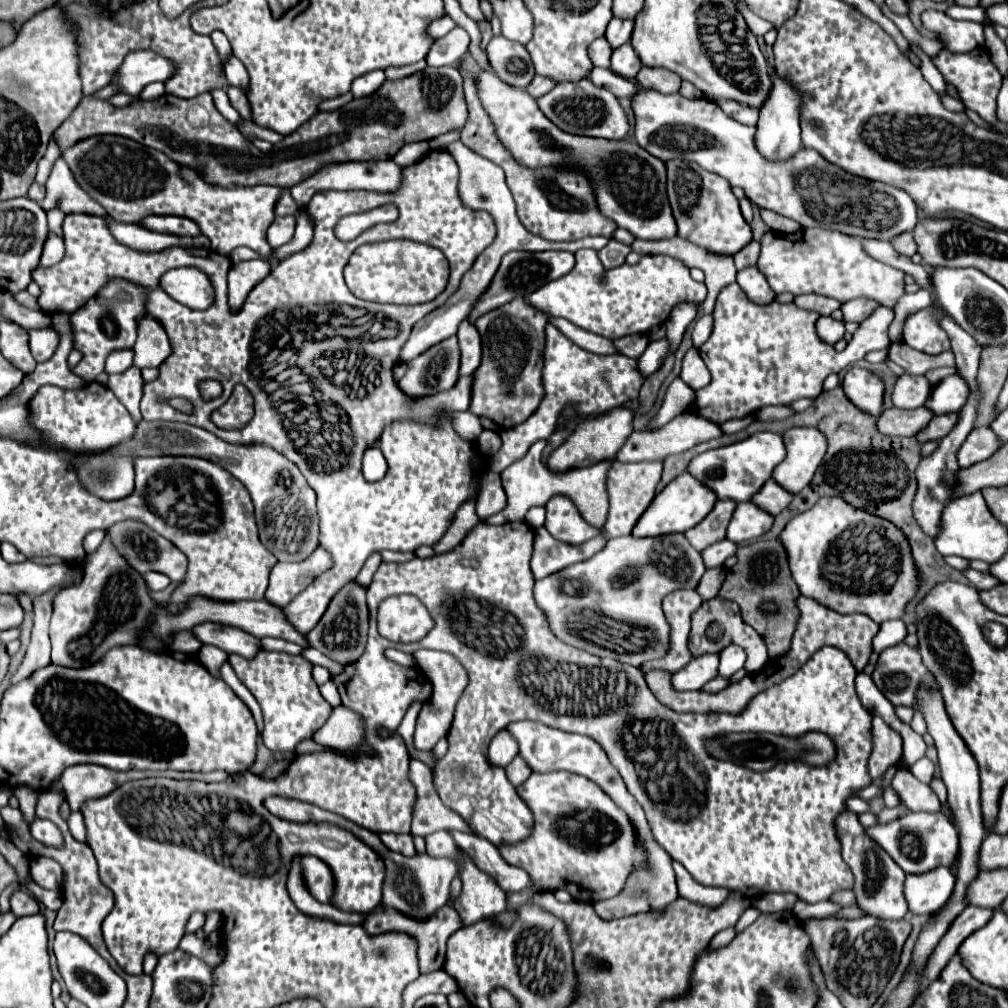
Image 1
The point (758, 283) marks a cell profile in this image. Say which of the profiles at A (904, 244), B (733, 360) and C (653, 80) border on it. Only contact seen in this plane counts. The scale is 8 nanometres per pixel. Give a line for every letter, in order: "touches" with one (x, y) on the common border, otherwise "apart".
A: apart
B: touches (750, 299)
C: apart

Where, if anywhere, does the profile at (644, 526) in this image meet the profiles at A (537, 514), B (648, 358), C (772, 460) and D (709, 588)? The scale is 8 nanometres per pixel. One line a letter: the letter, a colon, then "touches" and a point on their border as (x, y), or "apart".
A: apart
B: apart
C: touches (702, 484)
D: apart

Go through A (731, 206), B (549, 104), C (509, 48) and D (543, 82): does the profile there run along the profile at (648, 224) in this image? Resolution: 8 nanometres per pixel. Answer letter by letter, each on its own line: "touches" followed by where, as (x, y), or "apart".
A: touches (668, 199)
B: touches (573, 133)
C: touches (504, 81)
D: touches (529, 94)

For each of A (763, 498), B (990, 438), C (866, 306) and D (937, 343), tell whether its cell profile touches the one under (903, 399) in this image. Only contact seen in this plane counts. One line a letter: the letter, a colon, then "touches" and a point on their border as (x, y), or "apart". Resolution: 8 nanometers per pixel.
A: apart
B: apart
C: apart
D: apart

